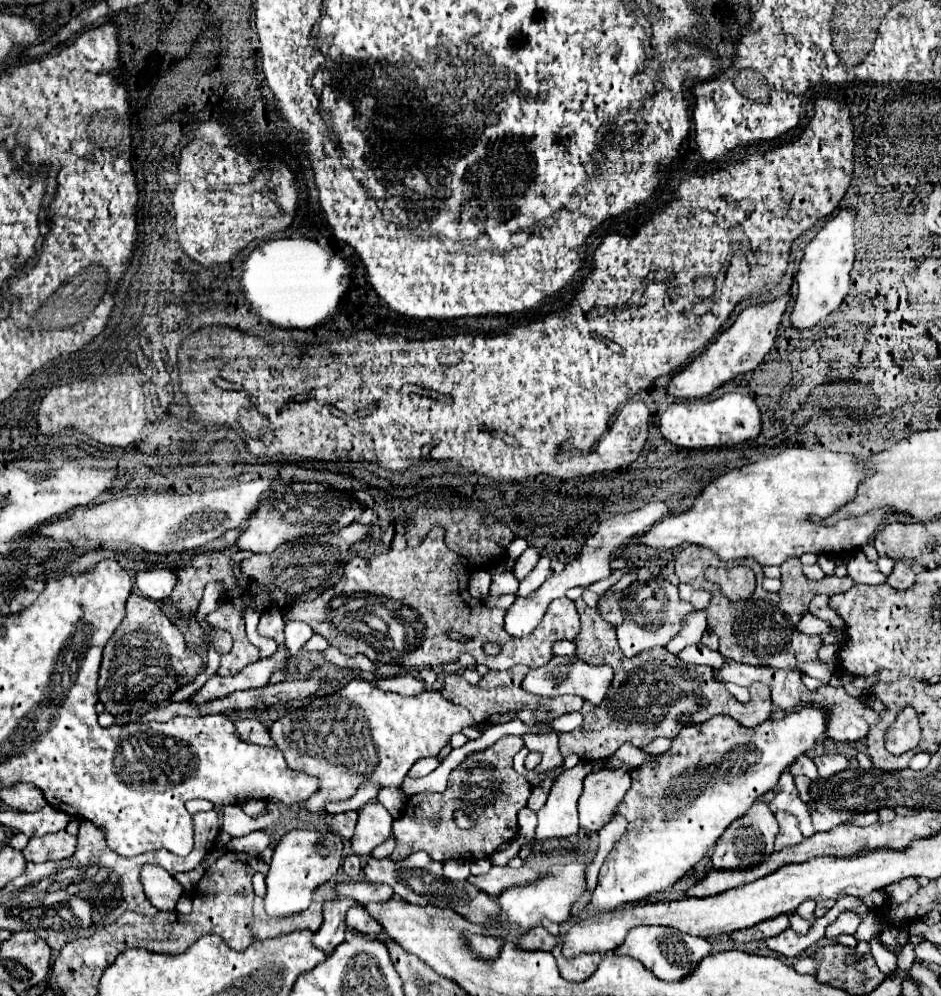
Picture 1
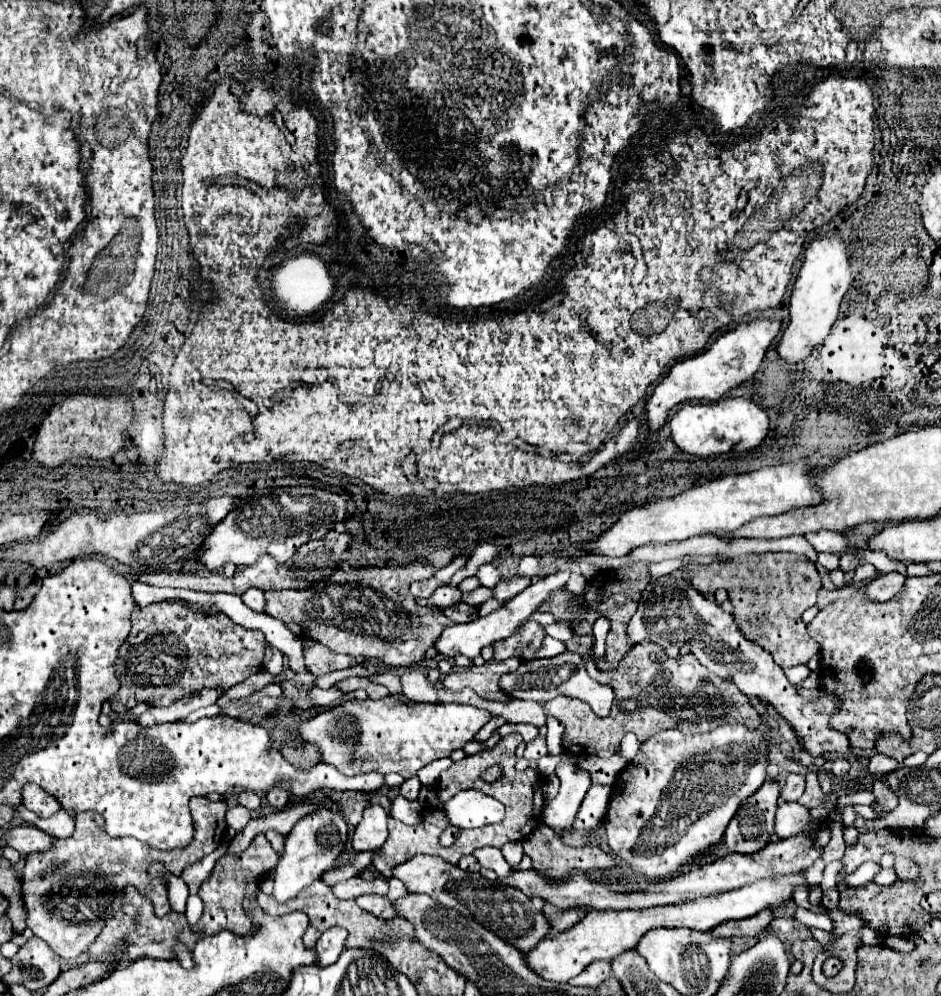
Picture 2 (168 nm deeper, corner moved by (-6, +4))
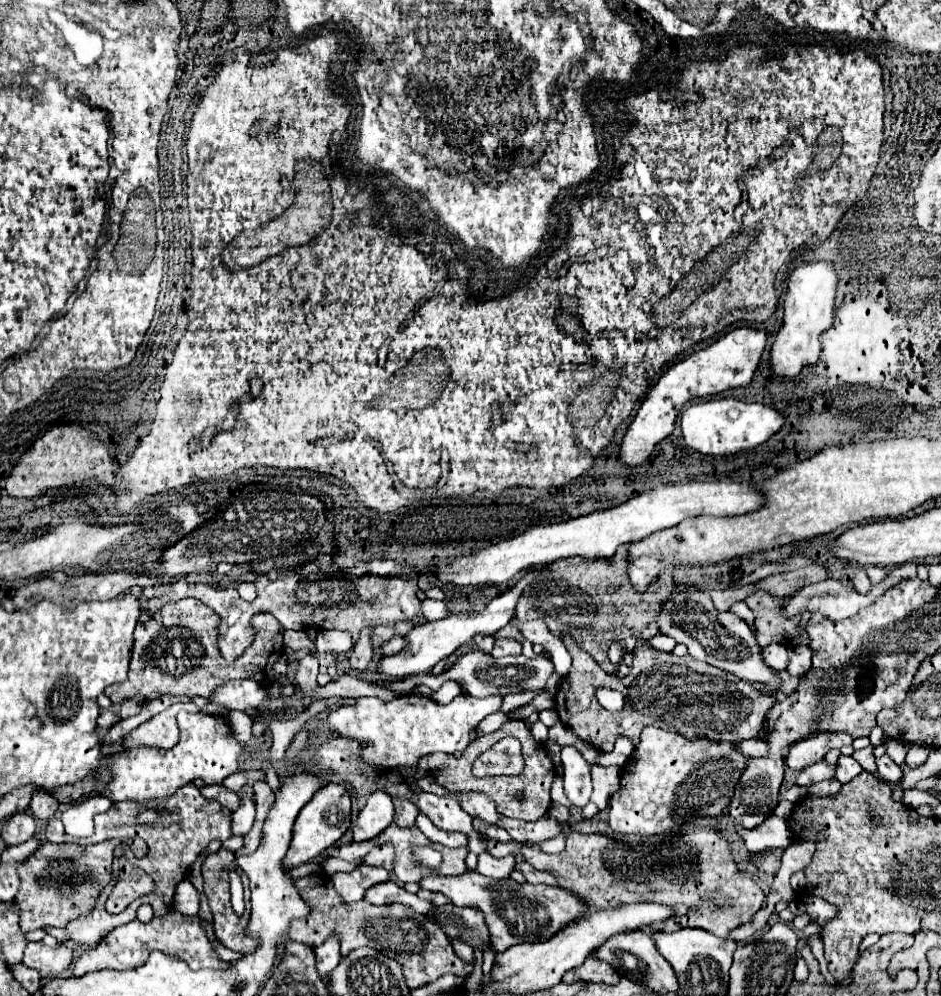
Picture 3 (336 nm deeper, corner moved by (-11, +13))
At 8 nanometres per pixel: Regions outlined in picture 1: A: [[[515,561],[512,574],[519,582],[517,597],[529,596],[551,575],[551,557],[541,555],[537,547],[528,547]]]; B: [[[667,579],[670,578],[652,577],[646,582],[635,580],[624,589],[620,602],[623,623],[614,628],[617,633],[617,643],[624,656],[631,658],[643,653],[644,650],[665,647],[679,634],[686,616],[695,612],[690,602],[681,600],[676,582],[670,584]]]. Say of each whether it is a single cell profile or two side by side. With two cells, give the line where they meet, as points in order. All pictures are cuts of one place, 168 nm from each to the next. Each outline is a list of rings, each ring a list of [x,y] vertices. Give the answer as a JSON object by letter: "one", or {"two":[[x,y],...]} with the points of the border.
{"A":{"two":[[541,555],[530,573],[519,583]]},"B":"one"}

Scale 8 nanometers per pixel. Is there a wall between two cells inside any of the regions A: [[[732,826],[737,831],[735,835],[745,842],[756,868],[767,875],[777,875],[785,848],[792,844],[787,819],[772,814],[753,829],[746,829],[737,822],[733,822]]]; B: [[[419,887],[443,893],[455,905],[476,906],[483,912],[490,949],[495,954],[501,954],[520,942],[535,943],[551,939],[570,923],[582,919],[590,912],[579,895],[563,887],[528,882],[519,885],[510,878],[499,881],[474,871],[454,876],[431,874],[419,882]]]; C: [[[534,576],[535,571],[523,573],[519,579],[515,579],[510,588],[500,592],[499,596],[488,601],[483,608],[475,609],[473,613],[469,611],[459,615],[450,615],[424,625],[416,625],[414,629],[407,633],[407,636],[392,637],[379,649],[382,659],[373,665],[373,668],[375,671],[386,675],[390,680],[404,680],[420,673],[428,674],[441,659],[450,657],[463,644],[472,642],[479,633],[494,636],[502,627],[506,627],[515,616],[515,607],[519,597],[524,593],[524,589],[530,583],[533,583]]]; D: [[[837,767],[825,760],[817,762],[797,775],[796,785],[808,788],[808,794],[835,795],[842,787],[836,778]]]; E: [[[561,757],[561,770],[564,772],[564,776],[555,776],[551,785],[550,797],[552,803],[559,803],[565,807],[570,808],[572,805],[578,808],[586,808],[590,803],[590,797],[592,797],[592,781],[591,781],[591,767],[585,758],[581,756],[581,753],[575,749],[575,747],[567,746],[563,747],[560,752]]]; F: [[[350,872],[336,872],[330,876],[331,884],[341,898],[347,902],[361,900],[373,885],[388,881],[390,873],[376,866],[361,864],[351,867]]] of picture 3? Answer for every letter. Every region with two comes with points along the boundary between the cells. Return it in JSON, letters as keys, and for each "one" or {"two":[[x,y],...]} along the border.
{"A":{"two":[[784,848],[769,847],[758,854],[752,855]]},"B":"one","C":{"two":[[406,636],[406,644],[402,648],[394,654],[382,657]]},"D":{"two":[[835,778],[820,780],[808,788]]},"E":{"two":[[563,777],[564,794],[573,804]]},"F":"one"}

